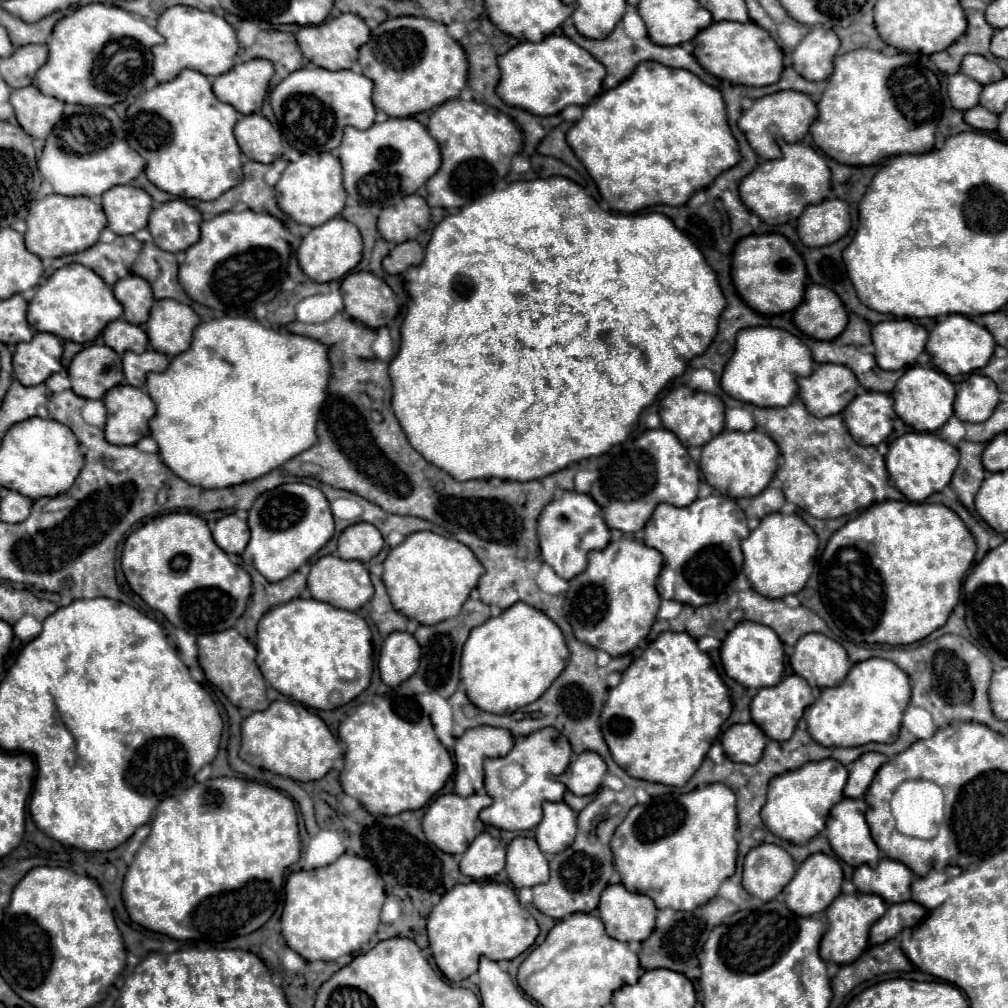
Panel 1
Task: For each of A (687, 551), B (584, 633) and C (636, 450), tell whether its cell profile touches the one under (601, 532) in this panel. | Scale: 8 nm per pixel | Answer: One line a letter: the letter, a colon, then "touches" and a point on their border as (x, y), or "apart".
A: apart
B: touches (587, 560)
C: touches (600, 511)

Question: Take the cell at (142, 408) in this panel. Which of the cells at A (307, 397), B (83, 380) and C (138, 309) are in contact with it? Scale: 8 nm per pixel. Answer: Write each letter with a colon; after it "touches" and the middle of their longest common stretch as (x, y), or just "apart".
A: touches (155, 409)
B: touches (112, 388)
C: apart

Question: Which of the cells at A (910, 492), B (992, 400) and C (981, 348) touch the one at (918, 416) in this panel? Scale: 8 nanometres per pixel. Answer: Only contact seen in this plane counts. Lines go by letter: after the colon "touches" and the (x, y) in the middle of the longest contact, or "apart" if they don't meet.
A: touches (925, 431)
B: touches (954, 400)
C: touches (939, 370)

